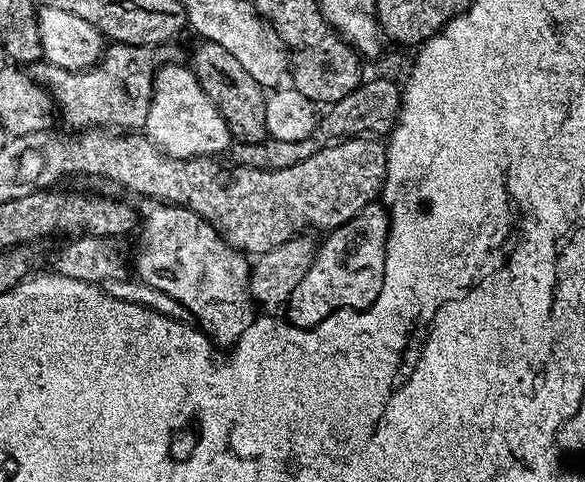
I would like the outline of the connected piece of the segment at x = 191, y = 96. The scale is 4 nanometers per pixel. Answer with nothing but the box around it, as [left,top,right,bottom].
[144,64,232,158]

